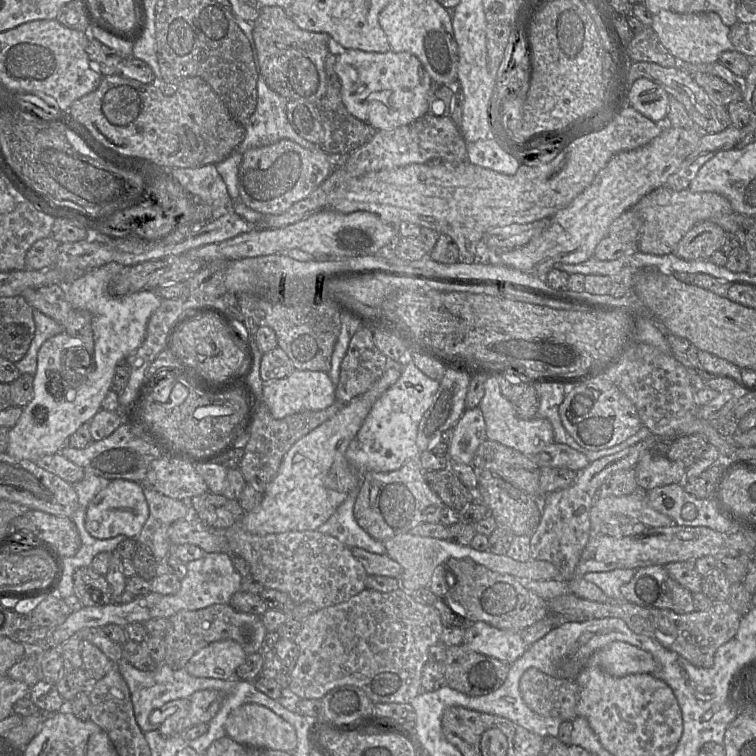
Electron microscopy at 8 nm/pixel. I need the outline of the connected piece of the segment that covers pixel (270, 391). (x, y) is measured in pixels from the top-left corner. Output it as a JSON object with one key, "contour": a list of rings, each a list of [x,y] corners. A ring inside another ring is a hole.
{"contour":[[[294,369],[285,378],[264,382],[263,401],[274,418],[282,419],[299,412],[326,409],[336,401],[335,388],[326,372]]]}

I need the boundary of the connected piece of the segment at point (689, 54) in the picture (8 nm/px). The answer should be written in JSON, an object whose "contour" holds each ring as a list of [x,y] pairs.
{"contour":[[[661,10],[653,15],[651,24],[658,40],[677,59],[692,64],[710,64],[718,62],[721,53],[733,49],[729,39],[730,28],[723,24],[719,15],[706,13],[676,13]]]}

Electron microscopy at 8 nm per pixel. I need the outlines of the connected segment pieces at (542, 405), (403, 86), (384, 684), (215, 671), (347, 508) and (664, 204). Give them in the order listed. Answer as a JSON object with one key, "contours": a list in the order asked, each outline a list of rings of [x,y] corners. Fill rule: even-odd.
{"contours":[[[[551,382],[534,385],[539,400],[537,416],[547,419],[554,430],[554,442],[564,443],[579,451],[583,448],[573,439],[564,428],[560,415],[559,405],[565,396],[565,385]]],[[[334,45],[335,74],[342,101],[348,112],[374,130],[393,129],[427,114],[428,91],[432,80],[419,60],[408,52],[366,52]]],[[[402,587],[389,592],[382,592],[372,588],[365,588],[358,594],[341,603],[323,607],[301,622],[301,630],[294,642],[299,648],[298,659],[289,673],[289,688],[301,699],[322,699],[322,697],[336,686],[354,685],[362,689],[366,695],[376,703],[409,703],[413,697],[421,692],[421,674],[424,664],[428,661],[429,647],[440,640],[443,631],[440,614],[432,605],[424,604],[412,596]]],[[[219,640],[196,652],[185,669],[194,677],[229,679],[235,677],[236,669],[244,663],[246,657],[247,654],[238,642]]],[[[359,487],[353,489],[335,512],[316,530],[330,534],[349,548],[359,547],[377,554],[387,554],[382,541],[371,537],[354,517],[354,504]]],[[[667,187],[645,195],[631,209],[642,216],[638,250],[653,255],[672,253],[678,242],[696,224],[733,212],[730,202],[718,193],[692,192],[689,189],[675,191]]]]}

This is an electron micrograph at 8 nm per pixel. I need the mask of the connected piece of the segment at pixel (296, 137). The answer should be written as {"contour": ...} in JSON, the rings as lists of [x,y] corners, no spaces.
{"contour":[[[258,72],[257,79],[257,106],[245,125],[244,140],[236,147],[236,151],[244,154],[250,149],[272,145],[281,140],[290,140],[305,149],[321,149],[301,137],[288,121],[286,105],[288,100],[273,91],[265,83]]]}

